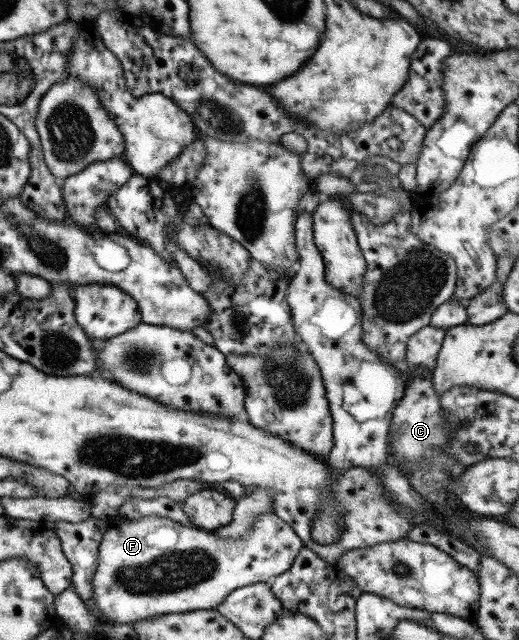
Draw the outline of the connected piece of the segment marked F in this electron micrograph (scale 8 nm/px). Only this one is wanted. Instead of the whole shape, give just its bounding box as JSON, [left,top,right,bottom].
[91,512,302,624]

